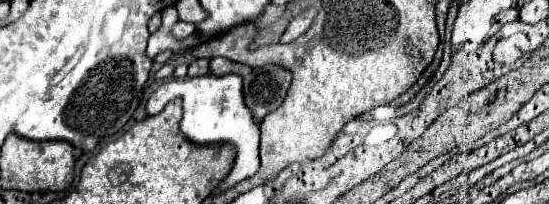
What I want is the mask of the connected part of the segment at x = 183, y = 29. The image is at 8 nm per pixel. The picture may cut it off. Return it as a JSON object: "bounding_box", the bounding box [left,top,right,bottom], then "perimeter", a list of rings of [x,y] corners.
{"bounding_box":[172,20,196,40],"perimeter":[[[178,20],[178,22],[172,26],[172,36],[178,38],[178,40],[184,40],[184,38],[192,36],[194,32],[196,32],[196,26],[190,24],[190,22],[182,22],[182,20]]]}

